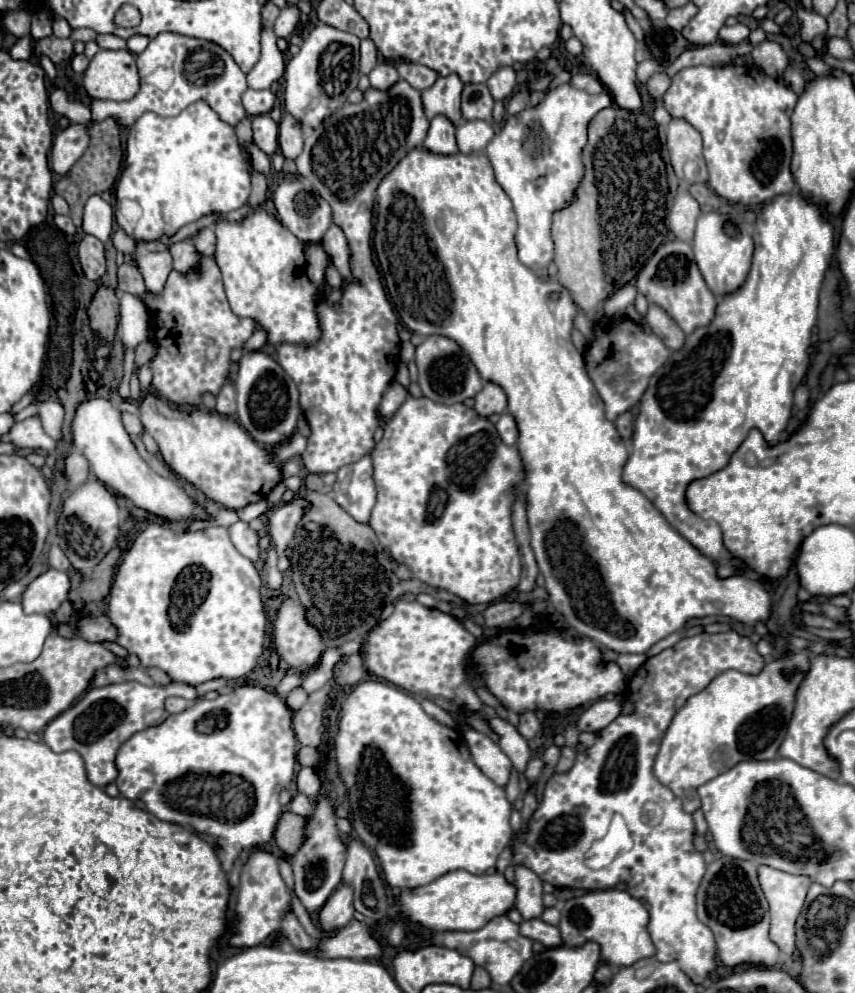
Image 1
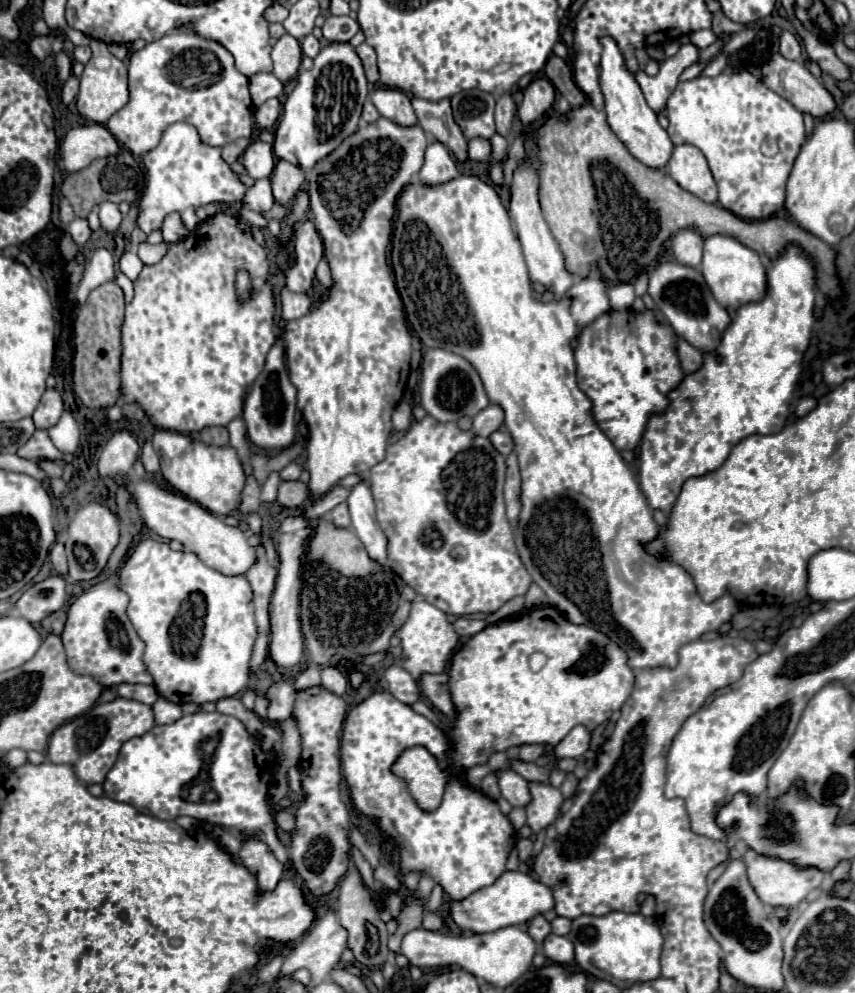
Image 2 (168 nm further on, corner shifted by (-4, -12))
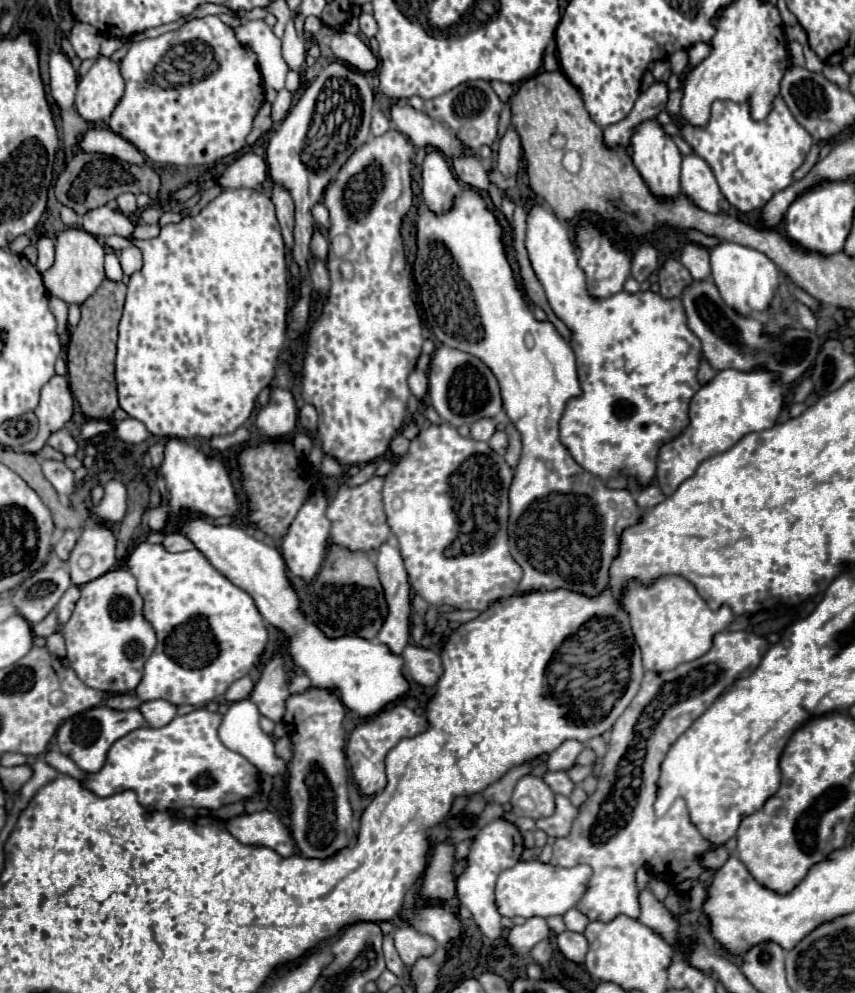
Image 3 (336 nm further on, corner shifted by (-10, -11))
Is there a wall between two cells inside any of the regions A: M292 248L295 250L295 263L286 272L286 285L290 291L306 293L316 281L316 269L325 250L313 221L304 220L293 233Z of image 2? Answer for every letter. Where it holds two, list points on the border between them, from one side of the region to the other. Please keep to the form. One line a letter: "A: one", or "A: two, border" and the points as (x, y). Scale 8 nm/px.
A: one

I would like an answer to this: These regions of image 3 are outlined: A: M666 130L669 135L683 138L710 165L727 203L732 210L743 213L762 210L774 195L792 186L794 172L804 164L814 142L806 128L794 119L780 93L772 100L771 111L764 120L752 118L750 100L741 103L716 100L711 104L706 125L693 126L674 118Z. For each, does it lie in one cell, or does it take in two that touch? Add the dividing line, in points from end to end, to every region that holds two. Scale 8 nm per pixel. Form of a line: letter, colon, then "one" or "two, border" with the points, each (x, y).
A: one

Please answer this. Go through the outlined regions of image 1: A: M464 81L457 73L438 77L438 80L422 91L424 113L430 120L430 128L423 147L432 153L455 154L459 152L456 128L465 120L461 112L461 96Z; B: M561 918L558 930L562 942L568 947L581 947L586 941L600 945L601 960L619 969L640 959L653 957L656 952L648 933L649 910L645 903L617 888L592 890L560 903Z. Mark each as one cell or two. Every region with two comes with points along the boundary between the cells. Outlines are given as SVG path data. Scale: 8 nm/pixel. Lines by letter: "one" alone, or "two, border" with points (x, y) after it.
A: two, border (430, 120), (436, 114), (443, 114), (457, 125)
B: one

